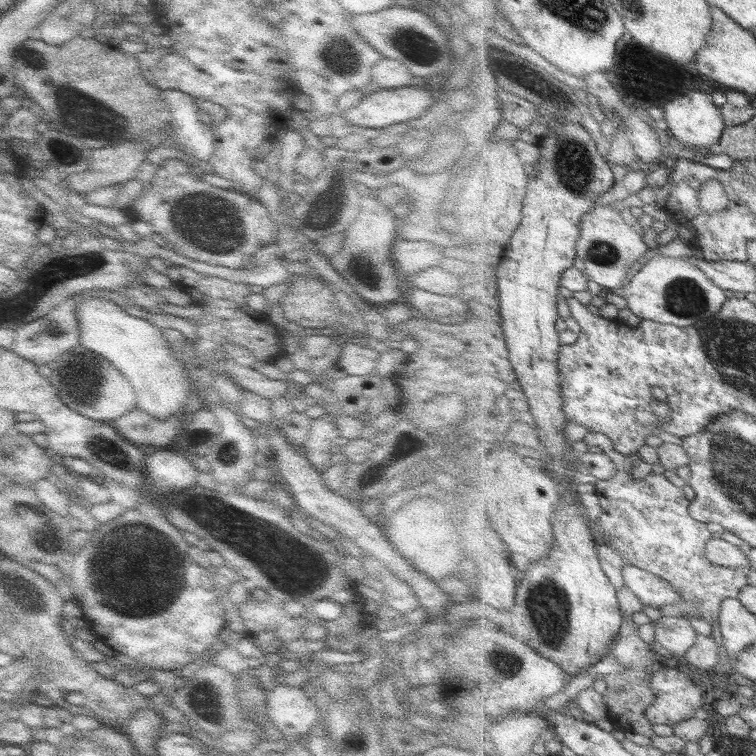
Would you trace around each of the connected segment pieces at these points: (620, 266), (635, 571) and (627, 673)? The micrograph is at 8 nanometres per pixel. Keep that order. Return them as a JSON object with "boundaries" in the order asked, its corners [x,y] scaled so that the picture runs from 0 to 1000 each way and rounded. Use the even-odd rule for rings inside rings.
{"boundaries":[[[[791,271],[774,287],[770,296],[770,308],[765,320],[766,341],[774,347],[774,362],[780,370],[786,370],[796,380],[806,384],[823,384],[836,352],[854,339],[860,325],[853,317],[853,312],[844,310],[836,302],[825,286],[823,278],[817,278],[808,271]]],[[[828,747],[827,774],[831,774],[858,803],[872,806],[881,799],[902,796],[902,784],[884,766],[845,749]]],[[[825,819],[825,827],[820,832],[817,848],[810,856],[808,866],[815,869],[827,888],[816,894],[808,892],[799,896],[804,905],[804,913],[798,925],[806,940],[806,950],[813,963],[851,971],[861,978],[868,974],[868,968],[865,968],[865,956],[857,951],[854,939],[868,929],[869,919],[860,905],[860,897],[862,897],[866,885],[877,880],[877,873],[862,860],[860,853],[852,849],[844,829],[836,819]]]]}

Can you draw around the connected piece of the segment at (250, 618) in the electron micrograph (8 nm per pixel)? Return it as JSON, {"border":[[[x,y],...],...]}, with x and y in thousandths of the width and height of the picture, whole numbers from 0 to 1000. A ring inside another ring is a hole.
{"border":[[[257,642],[222,652],[222,657],[212,660],[212,667],[233,700],[259,706],[282,734],[291,730],[291,735],[294,733],[299,741],[299,749],[317,759],[317,770],[332,784],[349,778],[354,786],[352,794],[341,795],[331,790],[316,802],[329,843],[349,835],[365,835],[374,852],[402,844],[410,825],[423,825],[433,832],[434,839],[427,847],[434,857],[468,862],[476,856],[475,837],[497,821],[493,803],[458,761],[452,750],[455,734],[444,726],[443,713],[423,714],[423,709],[388,689],[380,680],[378,664],[373,661],[378,660],[358,656],[328,659],[320,649],[278,648]],[[429,792],[452,800],[451,813],[440,821],[422,817],[415,808],[418,796]],[[381,795],[402,799],[402,810],[392,816],[378,811],[376,800]],[[450,839],[455,839],[455,847],[450,847]]]}

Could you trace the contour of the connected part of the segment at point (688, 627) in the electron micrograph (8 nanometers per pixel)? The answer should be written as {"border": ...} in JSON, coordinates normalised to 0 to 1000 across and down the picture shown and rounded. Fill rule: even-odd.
{"border":[[[876,813],[864,824],[868,839],[866,847],[896,870],[906,869],[927,840],[921,836],[915,823],[903,815]]]}

